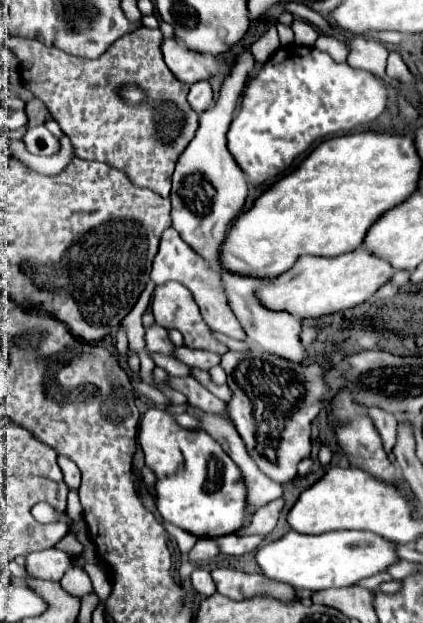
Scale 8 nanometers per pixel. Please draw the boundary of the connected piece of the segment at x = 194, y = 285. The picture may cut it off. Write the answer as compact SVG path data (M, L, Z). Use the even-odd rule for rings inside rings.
M167 228L163 232L159 252L153 260L151 278L155 280L155 284L163 284L167 280L181 282L183 286L187 286L191 290L191 294L193 294L193 298L195 298L195 302L201 310L201 316L211 330L227 334L235 340L245 340L247 338L243 326L239 326L239 320L235 318L233 310L229 308L229 302L227 302L227 296L225 296L225 290L223 290L223 282L221 282L221 274L211 270L211 266L207 266L205 258L201 258L195 250L191 250L191 246L187 246L173 228Z

